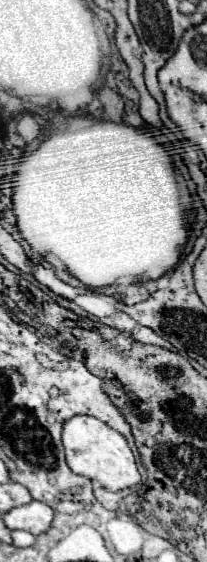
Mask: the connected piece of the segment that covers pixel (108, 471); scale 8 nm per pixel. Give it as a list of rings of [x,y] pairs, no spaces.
[[[72,416],[66,420],[62,428],[62,444],[66,450],[68,468],[74,474],[100,482],[110,492],[118,492],[140,482],[140,472],[126,438],[92,416]]]

